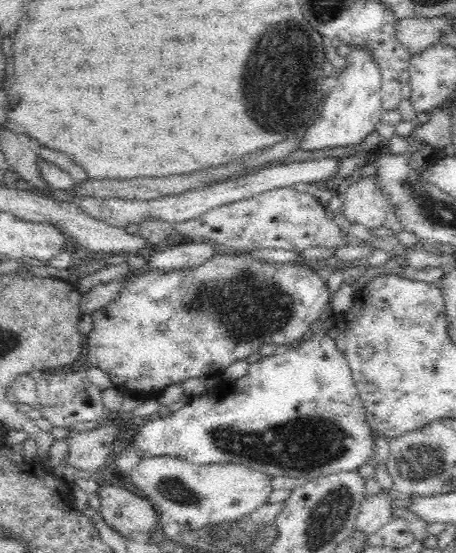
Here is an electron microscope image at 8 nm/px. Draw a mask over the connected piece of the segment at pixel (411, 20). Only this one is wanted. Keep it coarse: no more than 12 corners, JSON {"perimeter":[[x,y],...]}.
{"perimeter":[[428,18],[397,20],[396,39],[416,55],[439,42]]}

